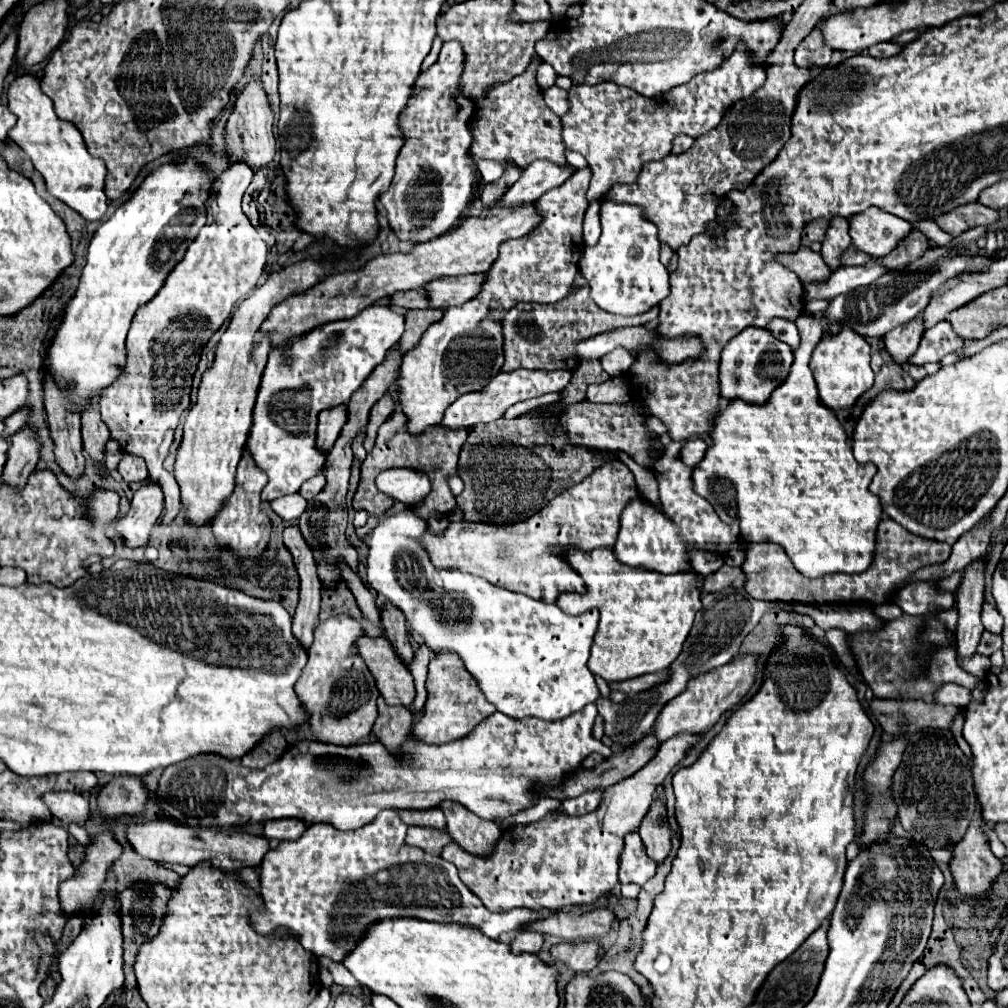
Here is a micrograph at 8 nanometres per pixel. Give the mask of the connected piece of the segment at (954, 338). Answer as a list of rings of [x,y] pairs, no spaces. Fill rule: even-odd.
[[[939,322],[929,332],[923,334],[919,350],[915,356],[911,356],[909,362],[915,366],[923,366],[927,362],[941,362],[943,356],[957,352],[963,346],[965,346],[965,340],[953,332],[951,324]]]

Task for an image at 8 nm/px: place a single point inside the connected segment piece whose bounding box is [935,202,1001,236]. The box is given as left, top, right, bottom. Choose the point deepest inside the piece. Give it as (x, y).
(962, 219)

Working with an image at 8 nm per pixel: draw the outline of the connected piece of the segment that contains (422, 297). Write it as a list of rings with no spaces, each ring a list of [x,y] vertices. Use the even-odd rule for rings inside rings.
[[[425,288],[409,290],[409,292],[397,292],[389,302],[405,308],[405,310],[415,310],[415,308],[429,308],[429,292]]]

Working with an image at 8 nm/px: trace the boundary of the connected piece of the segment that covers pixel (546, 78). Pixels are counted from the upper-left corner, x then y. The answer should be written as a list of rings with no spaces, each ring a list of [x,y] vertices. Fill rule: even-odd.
[[[541,62],[536,75],[539,87],[541,87],[542,90],[546,90],[552,87],[553,85],[555,85],[556,77],[557,73],[553,69],[553,67],[548,63]]]

